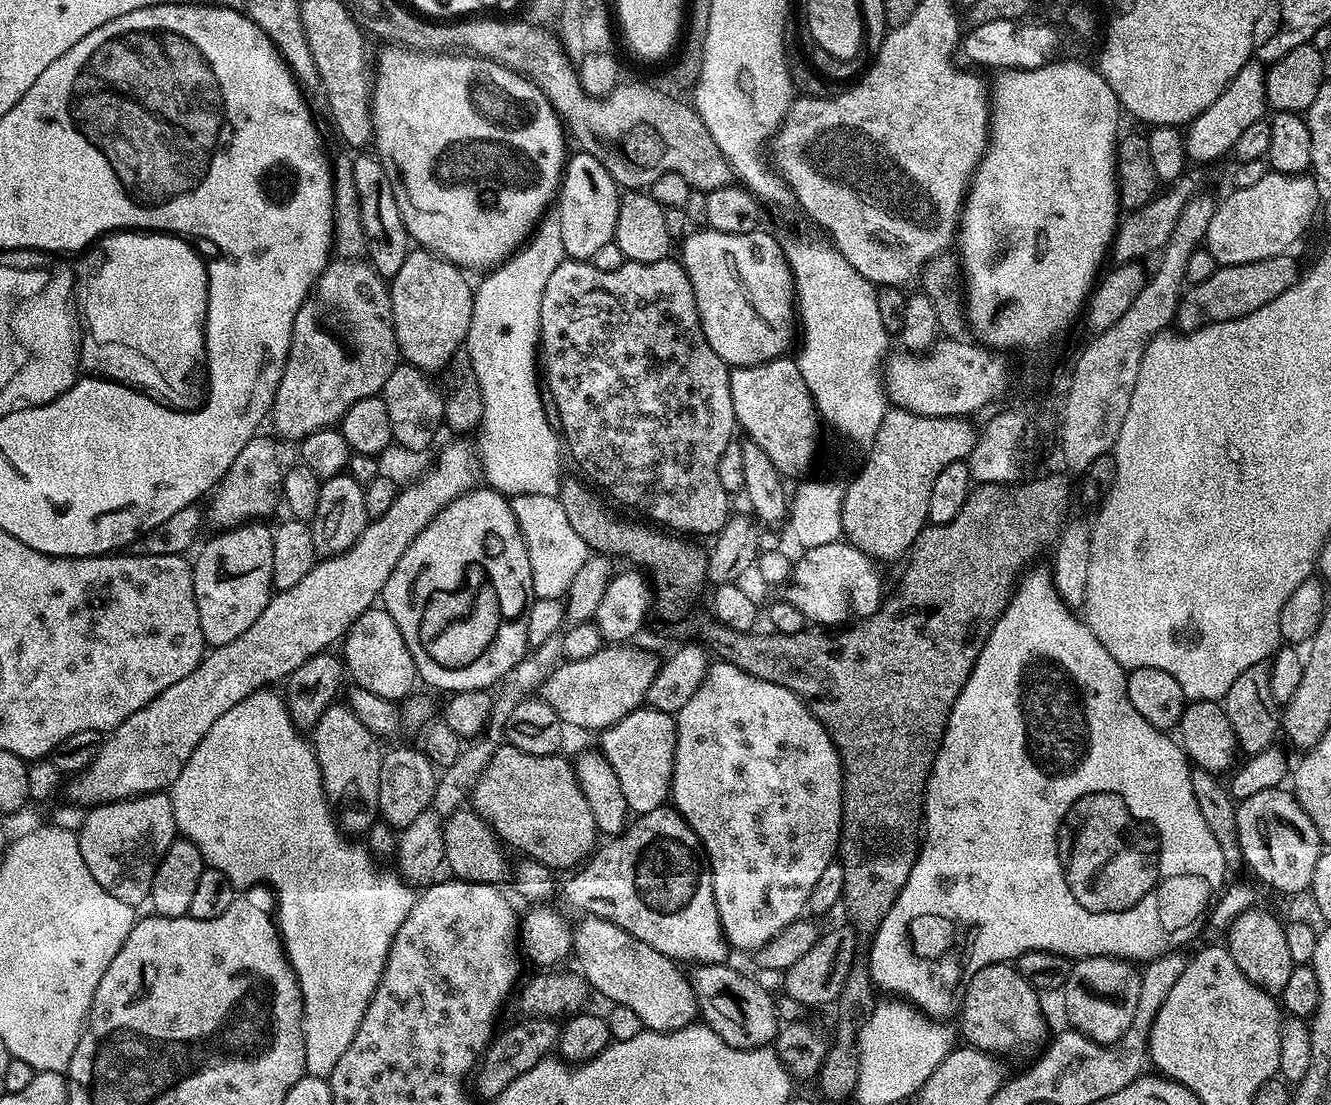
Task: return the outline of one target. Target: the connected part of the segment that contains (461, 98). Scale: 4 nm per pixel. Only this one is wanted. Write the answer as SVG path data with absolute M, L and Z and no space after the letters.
M399 46L382 48L384 49L381 50L380 57L375 57L374 60L372 81L372 134L374 145L376 144L374 152L394 186L398 210L402 214L402 222L406 226L409 237L419 247L441 256L444 260L449 260L461 270L469 270L468 268L491 270L503 264L532 235L536 225L549 211L550 205L557 199L560 191L566 163L566 151L564 152L566 128L557 116L556 109L548 101L544 91L536 87L527 76L503 68L493 60L467 54L414 52L410 48Z

